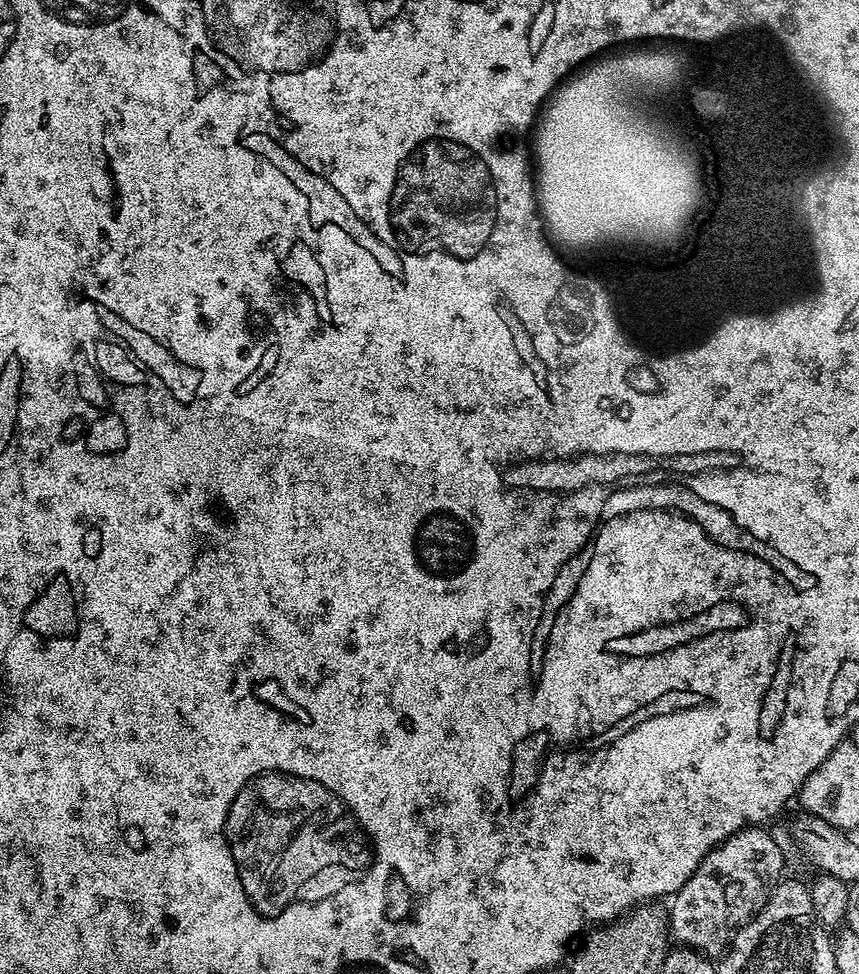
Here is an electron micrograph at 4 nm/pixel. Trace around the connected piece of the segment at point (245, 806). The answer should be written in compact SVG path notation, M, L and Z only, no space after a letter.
M260 768L260 772L244 776L244 780L240 780L240 788L232 792L228 808L224 808L220 836L224 836L224 848L228 848L228 860L232 860L232 868L236 868L238 882L242 882L242 890L246 890L244 904L248 904L248 908L252 908L252 916L256 916L256 920L264 920L264 924L280 920L280 916L284 916L284 912L292 912L292 908L320 908L320 904L336 900L344 888L356 888L360 880L368 880L368 876L372 876L372 868L380 864L380 840L368 832L368 824L364 824L364 820L360 820L360 812L348 804L348 796L344 796L344 792L336 792L336 788L332 788L332 784L324 784L324 780L316 781L316 776L304 776L304 772L292 772L292 768Z

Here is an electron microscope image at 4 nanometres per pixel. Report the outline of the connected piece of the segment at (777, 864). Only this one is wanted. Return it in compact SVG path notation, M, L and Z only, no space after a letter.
M749 826L741 832L736 832L729 840L723 840L714 848L698 866L698 870L694 870L692 877L677 890L675 896L671 897L671 939L677 945L691 948L693 952L701 953L705 957L719 957L731 945L736 931L756 917L762 910L762 906L766 906L777 884L781 883L785 875L783 872L784 852L776 845L775 838L768 833L768 830L760 826Z

